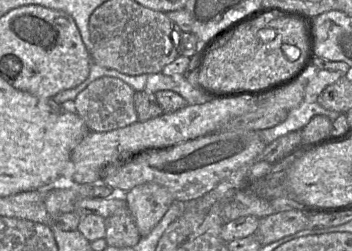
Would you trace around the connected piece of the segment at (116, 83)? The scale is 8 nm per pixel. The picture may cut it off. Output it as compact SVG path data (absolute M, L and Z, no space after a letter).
M102 76L91 82L73 102L76 113L83 120L89 132L108 132L139 121L134 107L134 94L135 91L122 80Z

